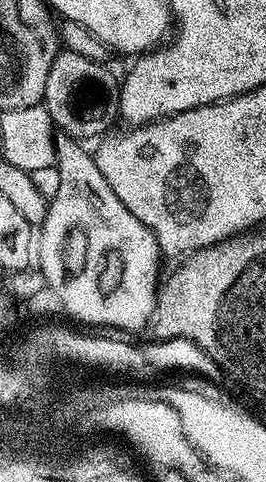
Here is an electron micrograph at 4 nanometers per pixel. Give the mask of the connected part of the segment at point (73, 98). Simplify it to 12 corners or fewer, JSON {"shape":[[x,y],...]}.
{"shape":[[53,59],[42,104],[58,132],[99,139],[119,117],[104,62]]}

